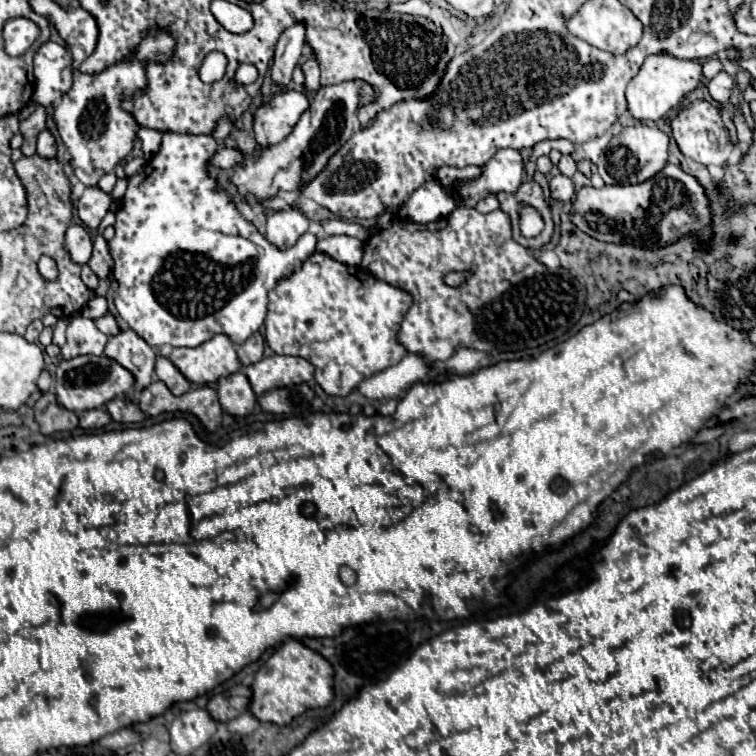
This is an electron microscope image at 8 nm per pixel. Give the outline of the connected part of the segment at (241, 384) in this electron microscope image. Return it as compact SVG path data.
M242 372L218 380L218 400L224 412L232 416L246 416L256 404L252 386Z

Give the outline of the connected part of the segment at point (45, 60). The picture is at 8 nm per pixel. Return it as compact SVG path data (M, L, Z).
M54 42L42 44L34 56L34 76L34 102L46 108L56 104L72 84L70 52Z

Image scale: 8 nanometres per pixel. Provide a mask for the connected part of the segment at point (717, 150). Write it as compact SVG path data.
M698 100L694 104L690 104L688 108L684 108L674 120L672 120L672 134L674 134L674 140L678 142L680 150L684 156L704 164L704 166L710 166L710 164L716 164L716 166L728 166L728 158L734 150L734 144L730 142L730 134L718 114L718 108L712 106L710 102L706 100Z

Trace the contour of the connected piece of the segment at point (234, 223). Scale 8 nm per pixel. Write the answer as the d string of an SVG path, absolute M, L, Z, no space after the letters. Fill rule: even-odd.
M164 132L158 154L140 174L128 178L128 190L116 212L116 236L108 242L114 258L114 278L118 282L118 298L114 304L128 326L150 346L170 344L196 348L216 334L226 334L234 344L246 342L264 324L268 292L314 254L316 236L304 234L292 248L278 250L238 216L232 200L224 192L218 192L214 180L208 176L206 162L216 150L218 144L208 134L186 136ZM230 230L240 230L240 234L232 236Z

